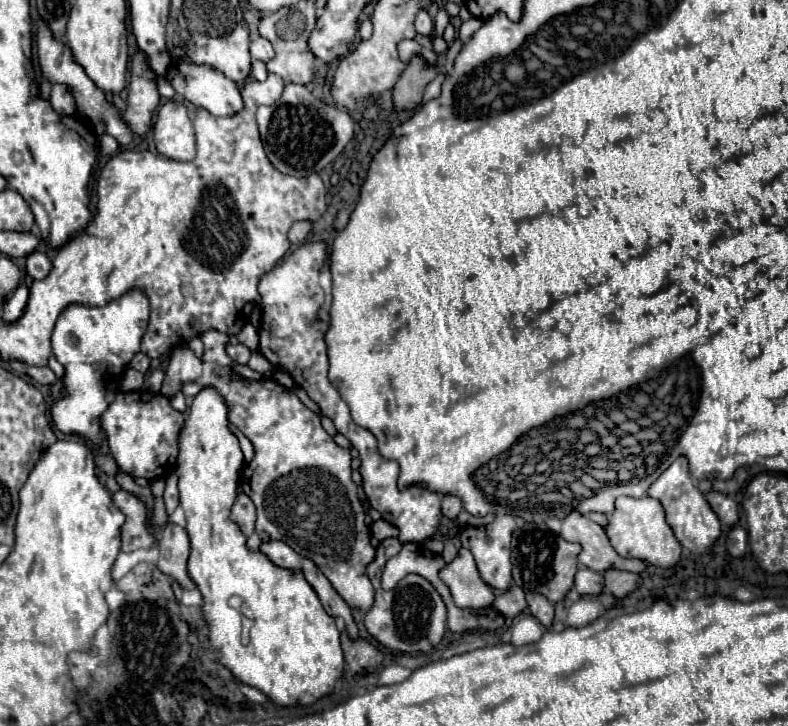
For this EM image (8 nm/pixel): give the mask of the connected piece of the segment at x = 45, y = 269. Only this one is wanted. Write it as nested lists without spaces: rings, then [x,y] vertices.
[[[33,252],[27,256],[27,274],[31,278],[43,280],[43,278],[47,278],[49,272],[51,272],[51,260],[47,258],[47,254]]]

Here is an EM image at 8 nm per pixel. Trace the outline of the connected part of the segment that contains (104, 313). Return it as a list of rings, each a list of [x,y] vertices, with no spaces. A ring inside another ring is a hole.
[[[131,290],[103,308],[73,304],[61,312],[51,334],[57,360],[65,366],[63,384],[67,394],[53,404],[51,418],[63,434],[79,434],[99,444],[99,418],[117,396],[121,374],[139,352],[141,338],[149,322],[149,300],[139,290]]]

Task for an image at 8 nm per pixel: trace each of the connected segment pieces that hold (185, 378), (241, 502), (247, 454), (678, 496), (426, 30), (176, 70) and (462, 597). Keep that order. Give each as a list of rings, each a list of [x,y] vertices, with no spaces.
[[[187,346],[175,348],[171,352],[171,362],[165,372],[161,394],[165,398],[173,398],[187,382],[197,382],[197,378],[201,376],[201,368],[203,362]]]
[[[239,490],[239,494],[237,494],[237,500],[231,508],[231,516],[233,516],[233,522],[239,524],[243,534],[255,532],[255,506],[243,490]]]
[[[230,425],[231,432],[238,438],[240,448],[243,452],[245,462],[253,459],[254,448],[251,442],[233,425]]]
[[[679,456],[649,488],[647,492],[651,498],[657,498],[667,514],[667,524],[671,526],[671,530],[675,532],[675,538],[689,548],[693,554],[703,554],[721,534],[721,522],[717,518],[717,514],[711,510],[709,502],[705,500],[705,496],[697,490],[689,468],[687,468],[687,460],[683,456]]]
[[[421,10],[421,12],[417,14],[415,28],[417,28],[417,32],[423,34],[423,36],[433,36],[433,20],[431,20],[431,16],[429,16],[425,10]]]
[[[179,62],[169,68],[167,80],[173,84],[175,92],[181,94],[185,100],[189,100],[195,106],[201,106],[209,110],[215,116],[235,116],[243,108],[243,100],[239,94],[239,88],[235,82],[225,78],[221,72],[213,70],[211,66],[197,66],[191,62]]]
[[[459,548],[457,556],[441,568],[441,580],[449,586],[459,608],[479,610],[495,600],[493,590],[479,578],[473,554],[467,548]]]

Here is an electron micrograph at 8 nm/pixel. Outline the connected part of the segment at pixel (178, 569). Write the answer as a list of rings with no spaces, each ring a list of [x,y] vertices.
[[[167,522],[161,540],[159,540],[159,570],[173,576],[183,588],[195,588],[193,580],[187,574],[187,558],[189,558],[189,538],[185,528],[179,524]]]

